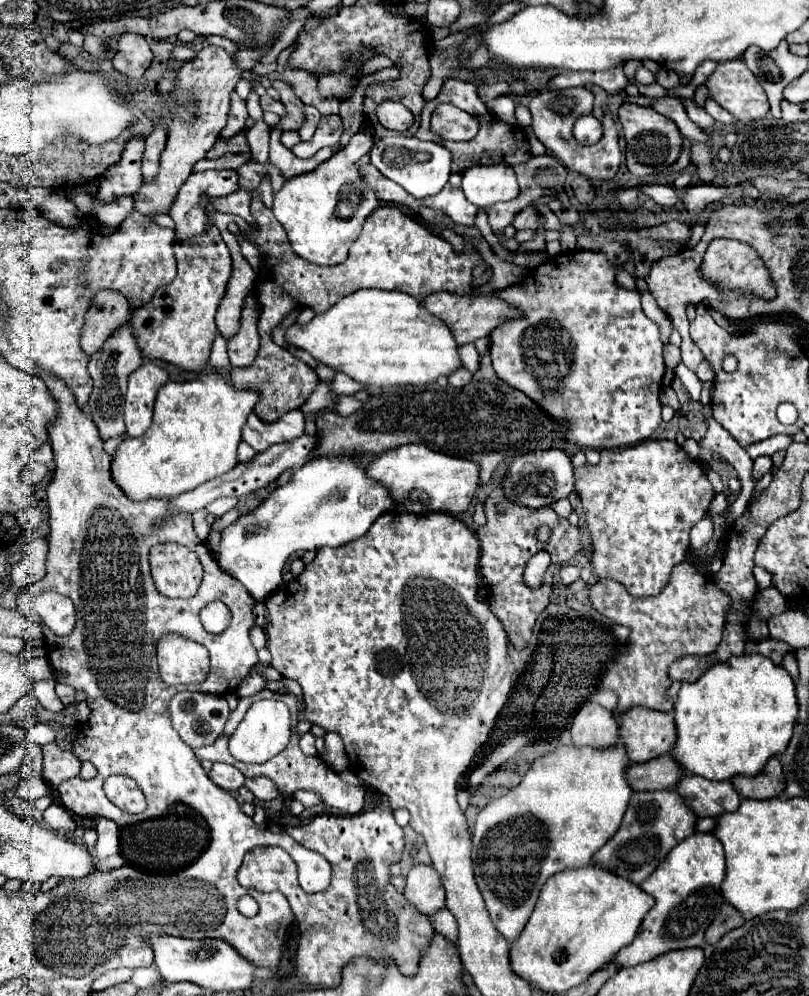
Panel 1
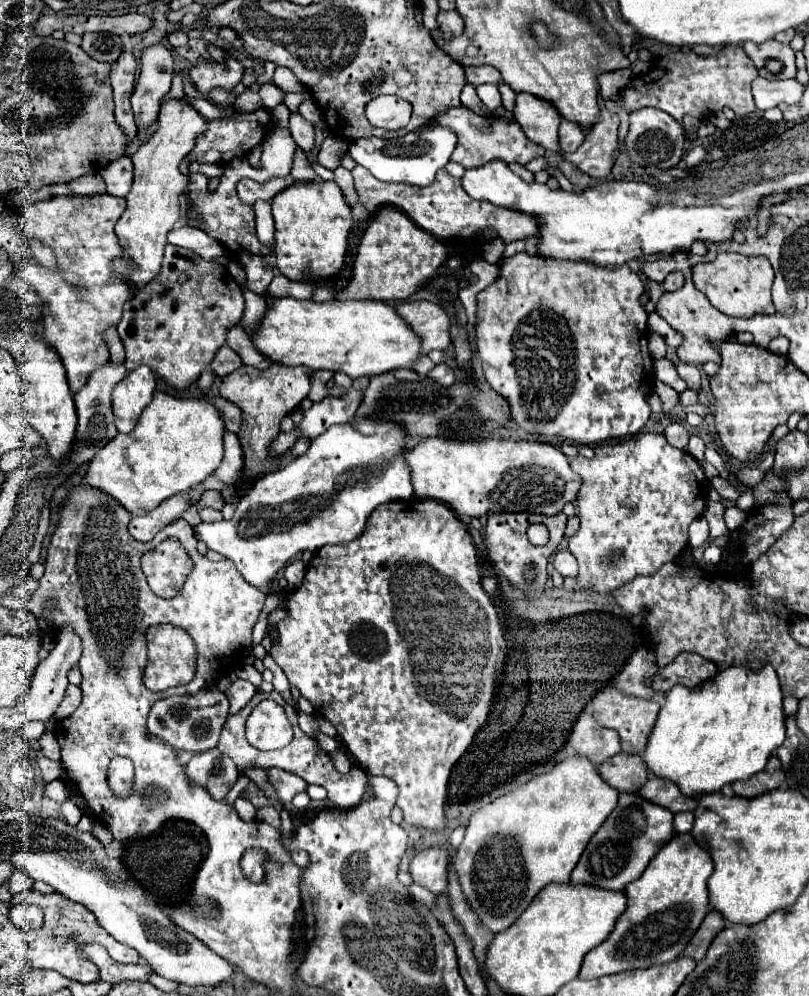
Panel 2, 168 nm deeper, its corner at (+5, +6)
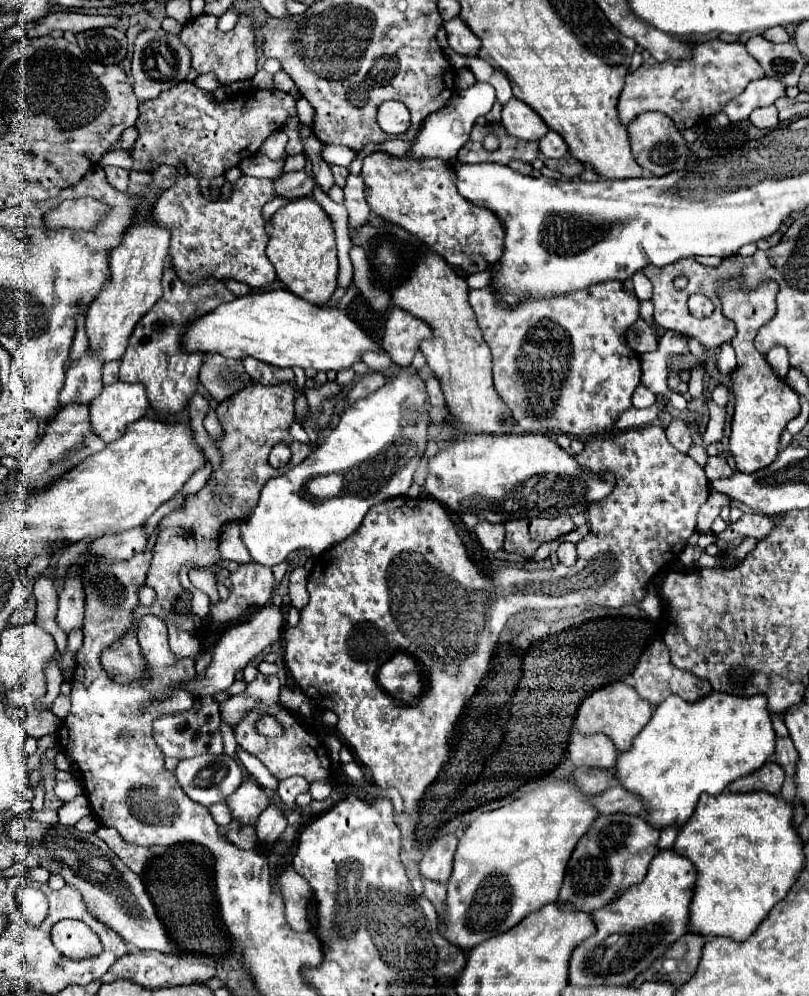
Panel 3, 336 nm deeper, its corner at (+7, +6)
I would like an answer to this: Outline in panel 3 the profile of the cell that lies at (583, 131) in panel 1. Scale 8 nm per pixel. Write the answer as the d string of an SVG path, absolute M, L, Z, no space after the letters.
M548 130L548 134L538 140L538 146L540 146L540 152L542 152L546 158L562 158L564 154L568 154L566 142L564 142L562 136L556 134L554 130Z

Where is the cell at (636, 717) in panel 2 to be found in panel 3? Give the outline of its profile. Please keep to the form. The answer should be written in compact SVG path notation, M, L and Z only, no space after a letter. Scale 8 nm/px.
M618 680L610 686L604 686L602 690L596 690L594 694L590 694L590 698L582 702L582 706L578 708L576 720L574 720L574 732L586 734L586 736L606 734L620 752L626 752L630 750L636 734L648 724L650 716L652 716L652 706L644 702L630 684Z

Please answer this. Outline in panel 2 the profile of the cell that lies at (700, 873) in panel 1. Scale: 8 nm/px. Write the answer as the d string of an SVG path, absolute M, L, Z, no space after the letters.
M690 832L676 834L668 846L652 858L644 874L624 888L628 896L626 912L618 918L612 934L586 954L578 978L592 980L678 958L710 910L708 878L712 872L714 862L710 852L704 850Z

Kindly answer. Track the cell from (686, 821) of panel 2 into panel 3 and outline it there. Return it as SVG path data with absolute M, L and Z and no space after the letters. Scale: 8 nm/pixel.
M664 828L664 830L660 832L658 848L660 848L660 850L668 850L668 848L672 848L674 838L676 838L676 832L678 832L678 828L676 828L676 830L674 830L674 828Z

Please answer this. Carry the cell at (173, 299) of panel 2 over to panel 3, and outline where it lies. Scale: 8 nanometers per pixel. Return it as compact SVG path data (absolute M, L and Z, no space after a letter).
M170 266L164 270L162 288L164 288L162 298L154 304L154 308L146 314L146 318L142 318L136 324L136 328L130 336L126 354L120 360L118 380L144 384L148 402L156 412L178 414L188 404L188 400L196 394L198 370L200 370L202 358L204 358L204 354L200 354L200 352L186 354L180 348L182 330L190 320L212 312L222 302L232 302L236 296L232 292L228 292L226 284L222 284L214 278L206 280L202 286L190 288L176 276L176 272Z

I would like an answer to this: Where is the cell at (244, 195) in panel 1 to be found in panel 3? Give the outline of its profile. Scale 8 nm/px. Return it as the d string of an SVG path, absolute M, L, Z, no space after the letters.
M294 170L294 172L284 172L276 182L274 182L276 196L296 200L296 198L310 198L314 190L314 178L306 174L304 170Z

